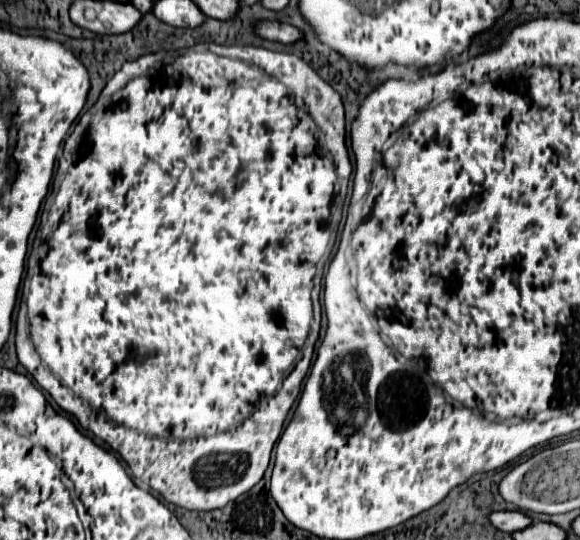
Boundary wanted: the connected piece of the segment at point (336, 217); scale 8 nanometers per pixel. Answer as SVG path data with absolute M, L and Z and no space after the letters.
M204 42L178 51L150 53L136 59L128 67L130 71L136 71L136 75L118 77L116 73L104 87L116 89L110 97L110 105L104 109L100 107L94 115L88 109L76 123L72 135L66 139L64 155L68 157L64 159L74 157L74 163L64 181L54 178L52 183L52 195L57 192L58 195L48 213L48 221L42 227L38 269L30 279L30 295L26 301L30 327L18 319L18 361L64 411L76 415L84 429L92 431L98 439L118 451L130 465L136 479L144 481L166 501L178 507L190 511L210 511L234 501L262 479L270 463L272 447L280 437L282 423L300 393L302 379L311 367L310 361L321 329L319 292L324 268L332 256L353 171L346 147L344 107L340 95L300 57L268 51L263 47Z

